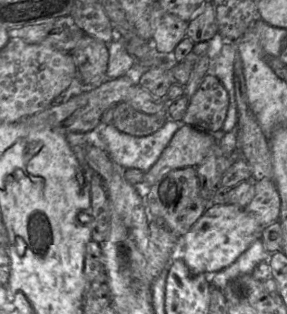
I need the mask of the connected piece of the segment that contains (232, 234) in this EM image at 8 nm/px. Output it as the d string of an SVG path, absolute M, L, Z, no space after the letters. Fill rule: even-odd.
M232 204L209 205L204 214L179 241L176 256L181 256L194 274L218 273L233 264L257 239L261 226L245 209Z

